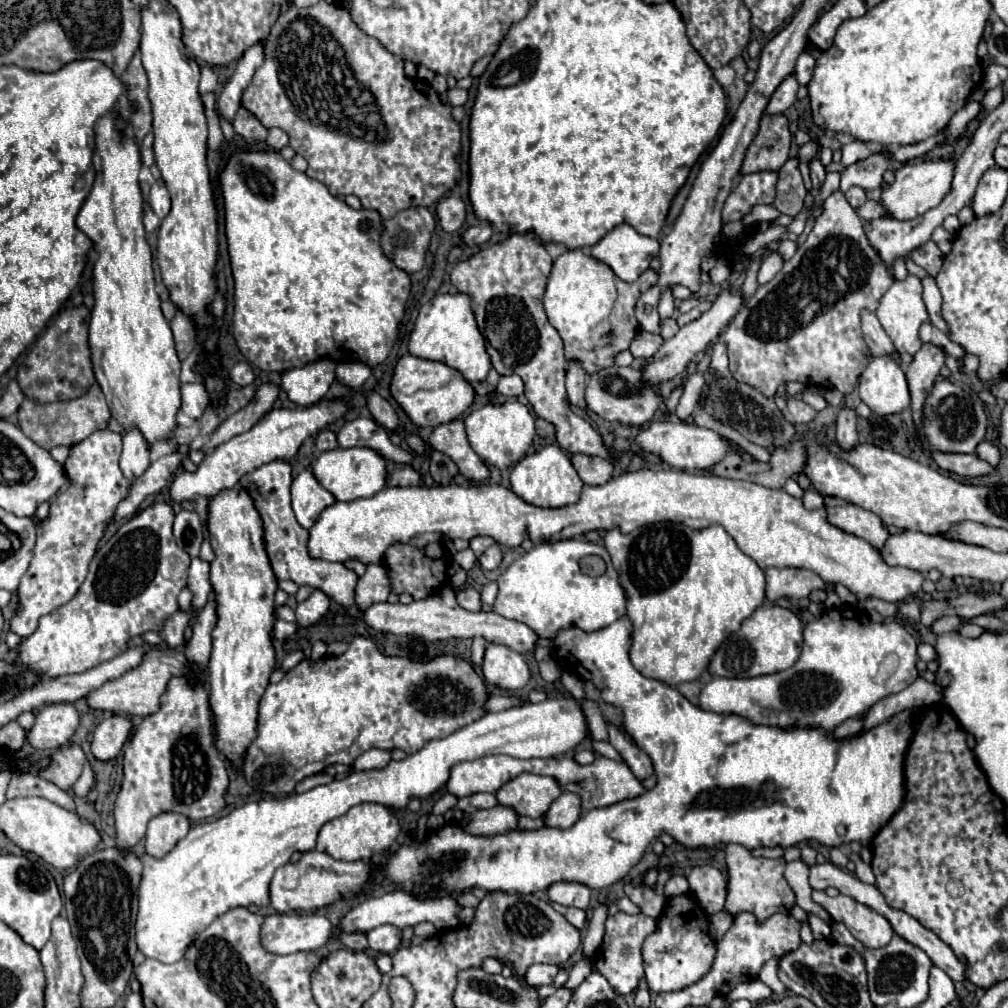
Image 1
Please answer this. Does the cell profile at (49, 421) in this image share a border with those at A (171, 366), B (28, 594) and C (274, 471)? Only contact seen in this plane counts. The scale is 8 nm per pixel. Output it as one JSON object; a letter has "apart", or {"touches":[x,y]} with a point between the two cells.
{"A":{"touches":[104,399]},"B":{"touches":[87,436]},"C":"apart"}

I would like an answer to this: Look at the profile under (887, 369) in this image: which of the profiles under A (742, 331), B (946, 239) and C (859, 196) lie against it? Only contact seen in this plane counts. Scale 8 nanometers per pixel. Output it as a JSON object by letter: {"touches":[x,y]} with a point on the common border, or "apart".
{"A":{"touches":[861,372]},"B":"apart","C":"apart"}

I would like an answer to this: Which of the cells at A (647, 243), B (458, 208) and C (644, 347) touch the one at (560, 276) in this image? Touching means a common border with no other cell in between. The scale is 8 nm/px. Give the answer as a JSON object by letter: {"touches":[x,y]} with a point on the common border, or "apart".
{"A":{"touches":[613,270]},"B":"apart","C":{"touches":[632,338]}}

